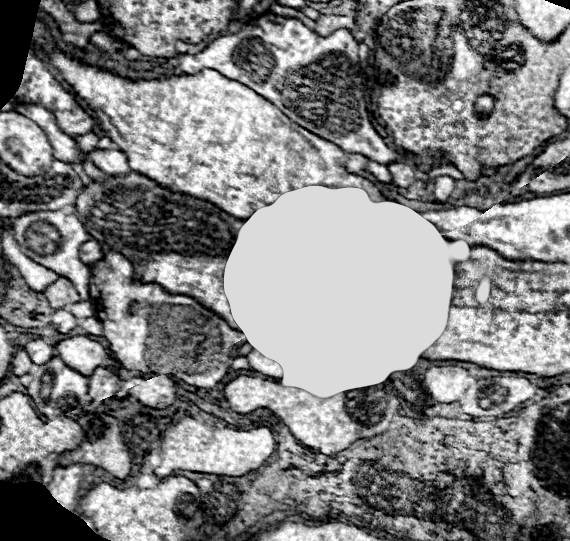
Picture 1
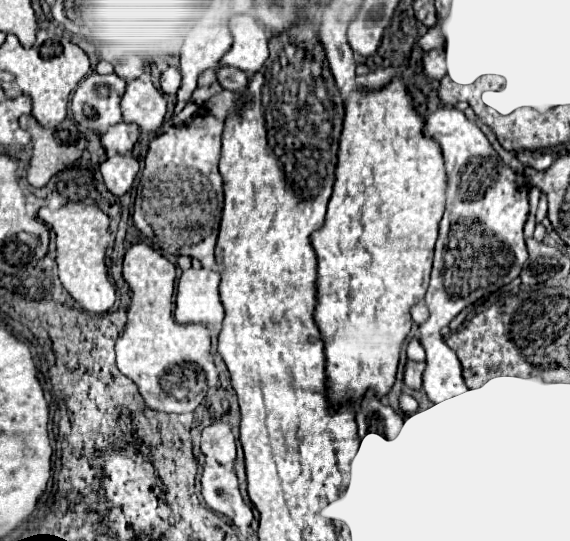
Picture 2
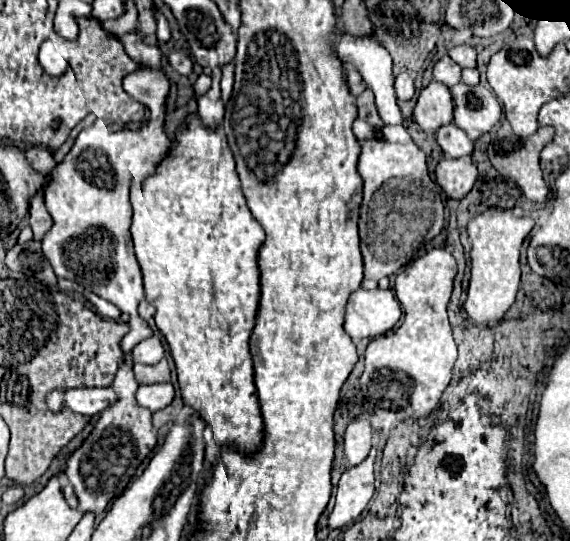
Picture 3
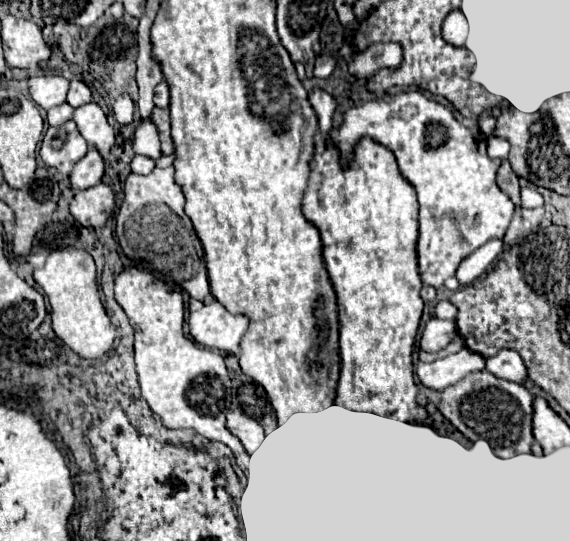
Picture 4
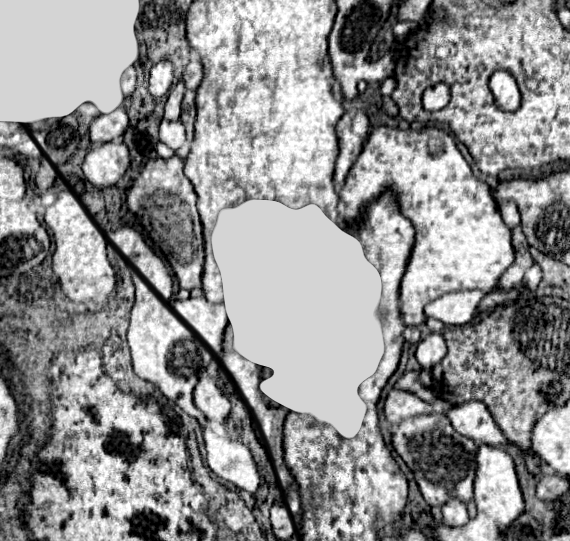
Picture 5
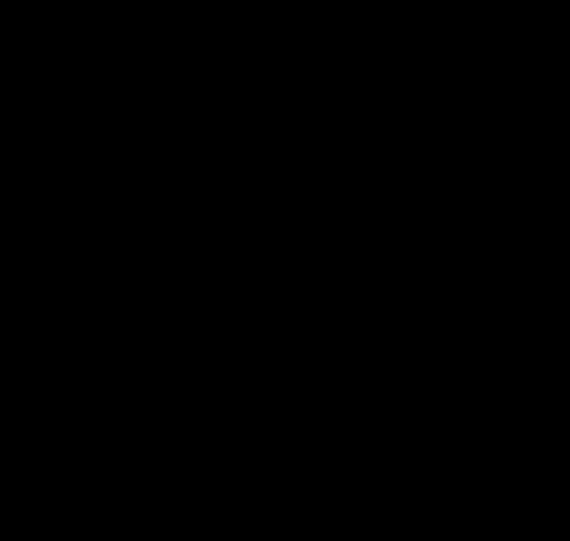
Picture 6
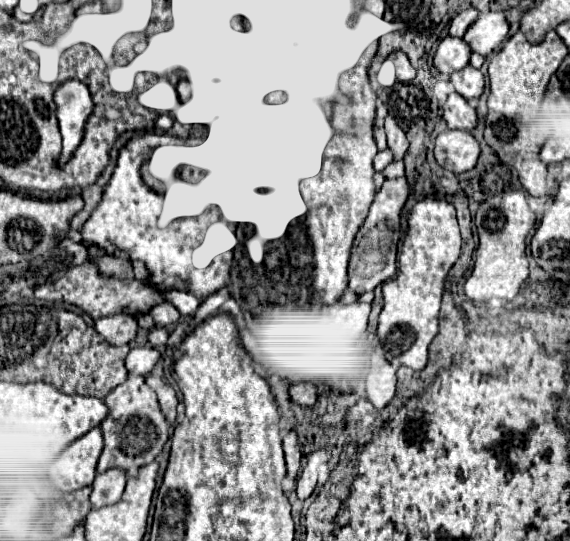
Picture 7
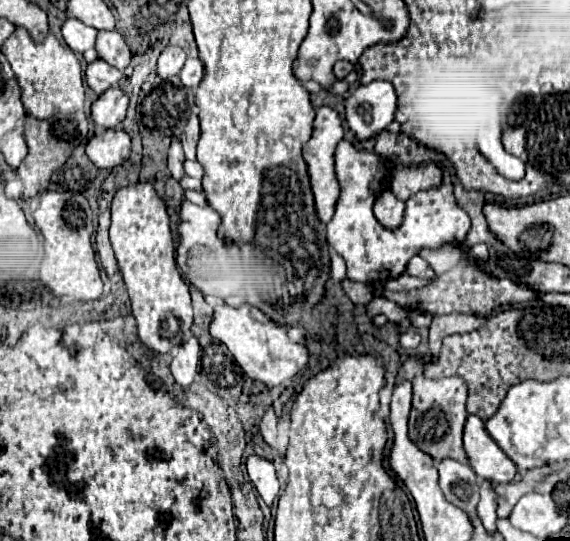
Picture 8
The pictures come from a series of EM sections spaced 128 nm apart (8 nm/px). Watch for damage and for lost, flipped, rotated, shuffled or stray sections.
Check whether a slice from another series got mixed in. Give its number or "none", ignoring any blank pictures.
none

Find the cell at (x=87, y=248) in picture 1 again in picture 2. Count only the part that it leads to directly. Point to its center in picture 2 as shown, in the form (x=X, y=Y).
(x=233, y=81)

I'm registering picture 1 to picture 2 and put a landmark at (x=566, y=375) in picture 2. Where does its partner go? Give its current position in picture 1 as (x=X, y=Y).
(x=468, y=44)

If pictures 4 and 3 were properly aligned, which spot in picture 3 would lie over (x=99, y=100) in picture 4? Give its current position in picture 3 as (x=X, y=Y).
(x=427, y=71)

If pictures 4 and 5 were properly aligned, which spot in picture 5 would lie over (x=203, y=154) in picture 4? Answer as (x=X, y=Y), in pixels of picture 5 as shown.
(x=227, y=142)

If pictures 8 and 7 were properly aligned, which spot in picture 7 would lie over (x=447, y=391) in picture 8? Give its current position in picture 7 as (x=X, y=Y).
(x=122, y=391)

